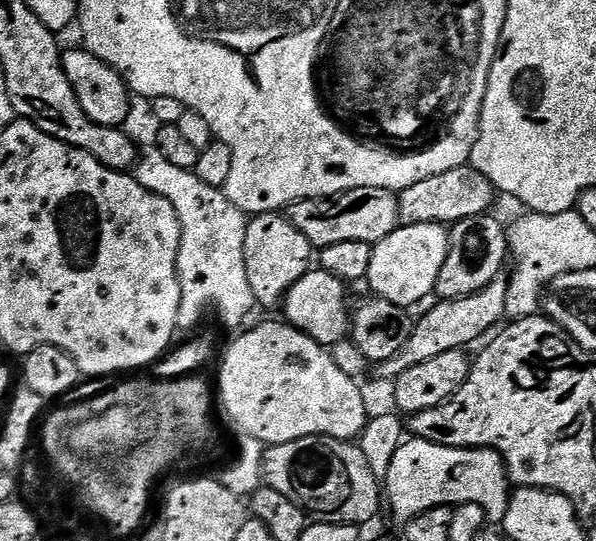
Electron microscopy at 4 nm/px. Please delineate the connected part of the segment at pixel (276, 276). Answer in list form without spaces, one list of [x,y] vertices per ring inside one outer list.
[[[280,213],[253,215],[248,219],[244,260],[246,277],[250,277],[250,289],[257,304],[261,308],[272,307],[275,303],[277,306],[313,266],[314,248],[312,242],[292,224],[291,218]]]

